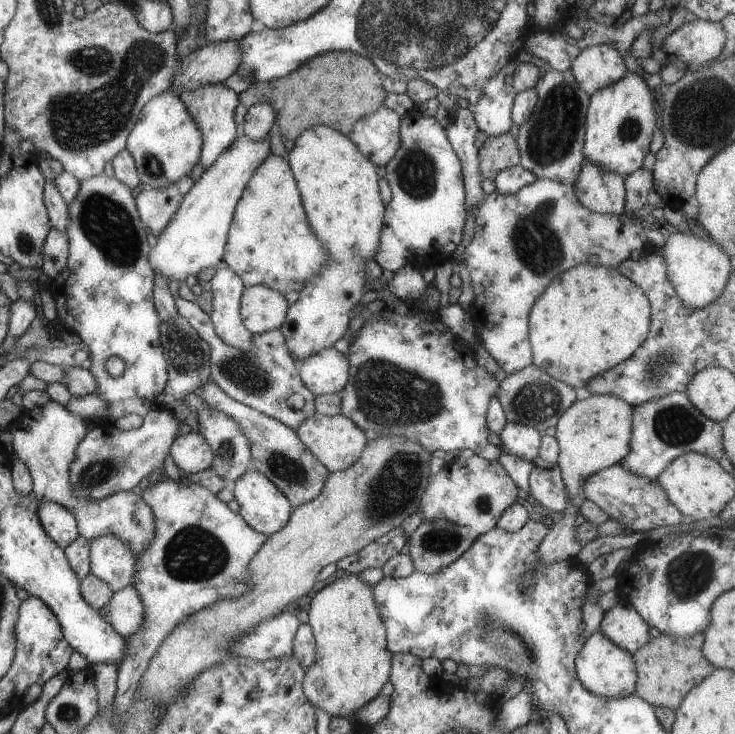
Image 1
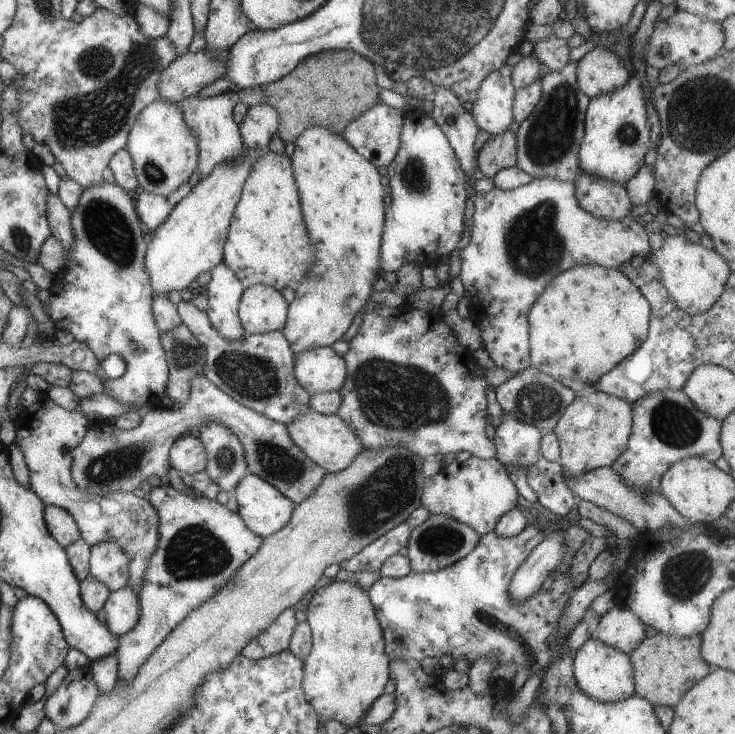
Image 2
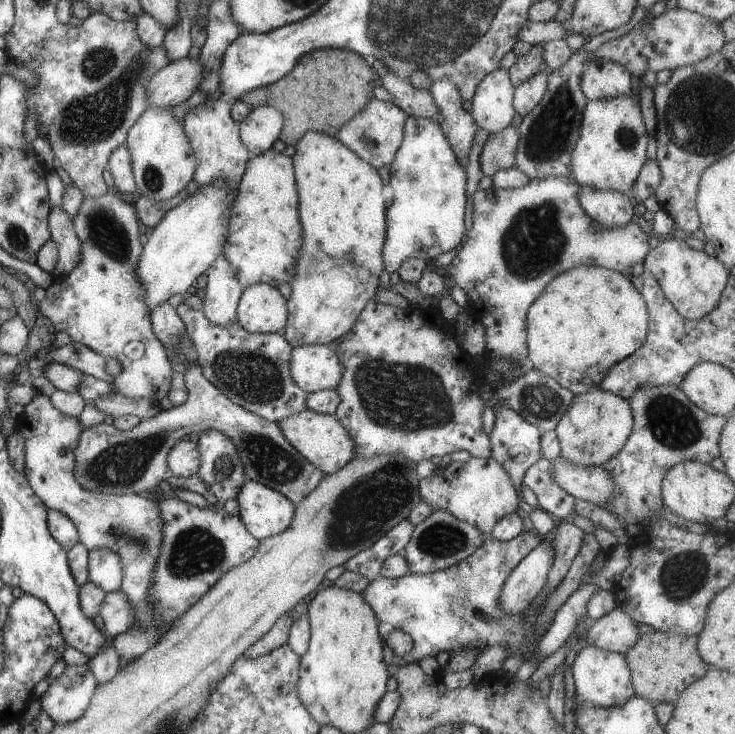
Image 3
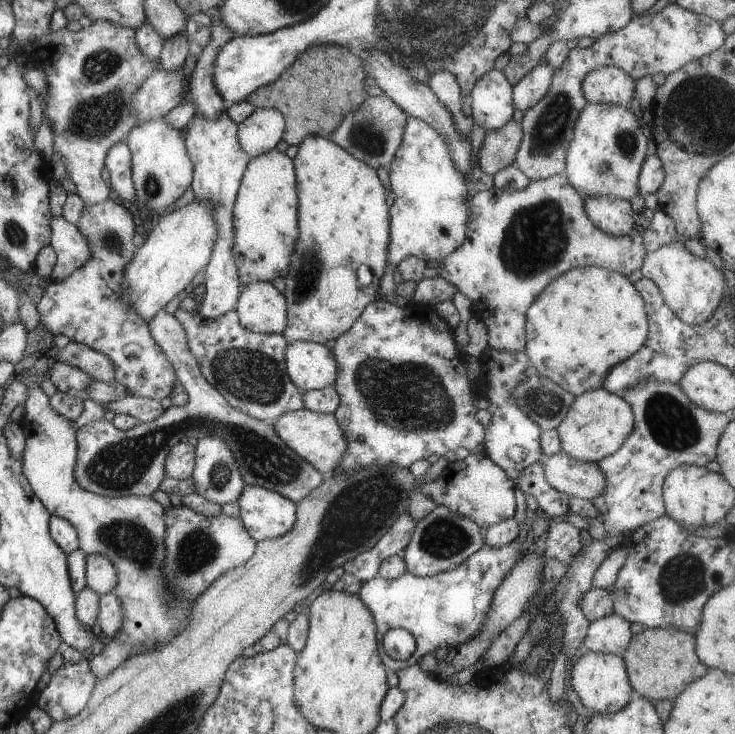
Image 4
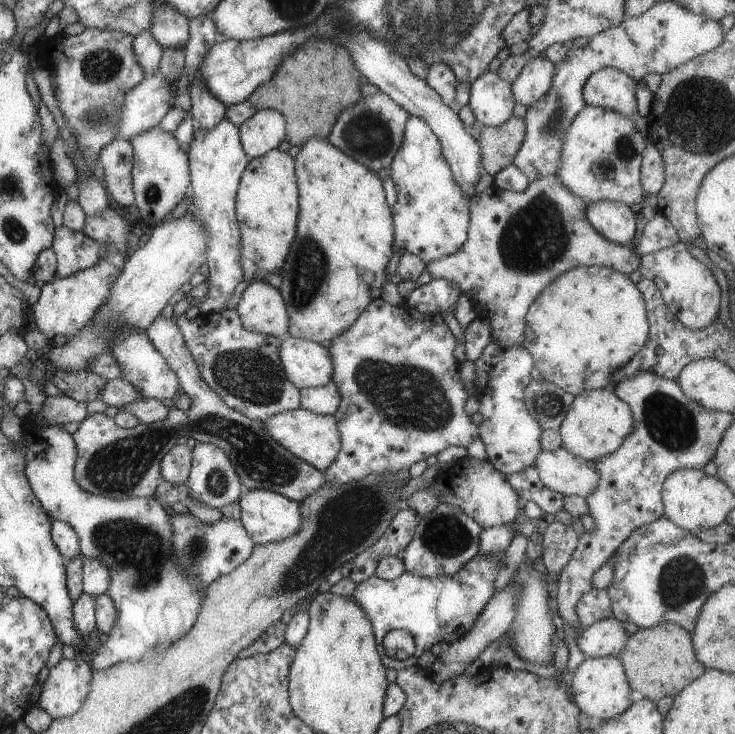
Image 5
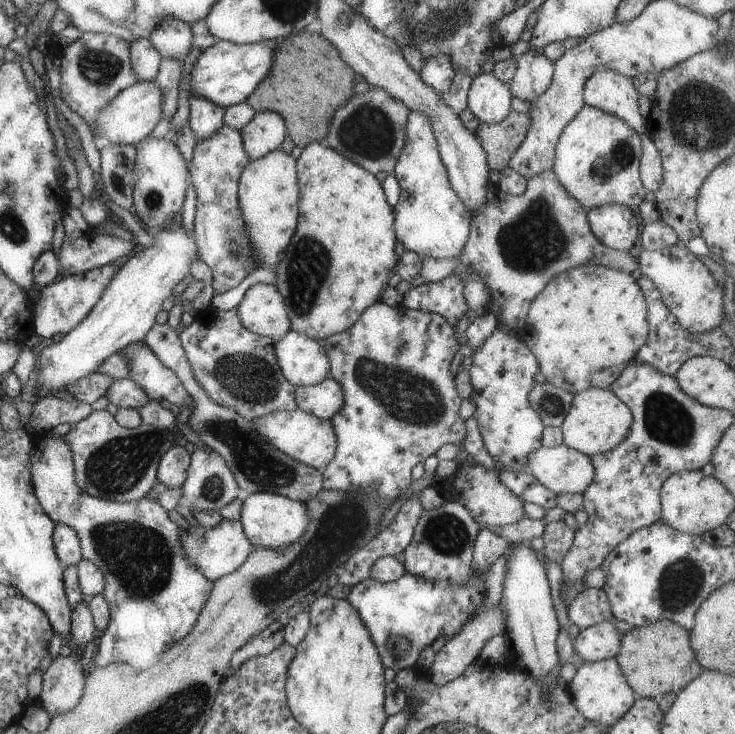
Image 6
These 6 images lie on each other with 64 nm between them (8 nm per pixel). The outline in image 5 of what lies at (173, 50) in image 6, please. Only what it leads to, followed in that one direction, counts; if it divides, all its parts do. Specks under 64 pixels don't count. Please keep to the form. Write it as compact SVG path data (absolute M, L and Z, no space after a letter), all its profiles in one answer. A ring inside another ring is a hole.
M156 3L153 6L152 24L149 29L164 49L185 48L189 38L189 21L168 3Z

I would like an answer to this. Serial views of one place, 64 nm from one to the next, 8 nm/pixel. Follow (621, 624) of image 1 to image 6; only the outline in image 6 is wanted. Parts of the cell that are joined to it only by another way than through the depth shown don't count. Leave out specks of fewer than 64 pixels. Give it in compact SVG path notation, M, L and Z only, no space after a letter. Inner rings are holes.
M602 621L581 630L574 640L573 648L585 661L609 659L618 654L622 635L614 621Z

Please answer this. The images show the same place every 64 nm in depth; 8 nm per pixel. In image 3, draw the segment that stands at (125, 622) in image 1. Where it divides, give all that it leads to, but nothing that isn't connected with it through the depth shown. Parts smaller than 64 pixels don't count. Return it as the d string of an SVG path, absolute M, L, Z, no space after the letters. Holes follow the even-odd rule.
M122 590L107 593L101 604L102 631L111 638L125 633L133 626L133 608Z

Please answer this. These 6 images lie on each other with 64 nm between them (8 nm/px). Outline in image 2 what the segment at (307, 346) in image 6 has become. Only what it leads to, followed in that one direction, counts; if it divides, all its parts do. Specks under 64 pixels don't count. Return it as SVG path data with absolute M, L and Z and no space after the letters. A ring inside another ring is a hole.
M312 347L295 355L295 375L298 382L311 394L339 391L347 377L347 366L343 356L339 356L332 347Z

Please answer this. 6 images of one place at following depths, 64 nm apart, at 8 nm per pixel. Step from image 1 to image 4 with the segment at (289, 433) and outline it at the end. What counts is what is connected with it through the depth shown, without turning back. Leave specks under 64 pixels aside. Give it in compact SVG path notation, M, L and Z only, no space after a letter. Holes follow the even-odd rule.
M162 307L148 323L155 342L175 368L177 380L189 389L188 402L183 406L171 406L158 418L125 431L118 430L114 423L104 418L79 428L77 461L73 470L78 484L84 490L110 498L150 497L166 476L165 460L170 449L188 437L201 439L212 435L230 447L246 485L267 488L298 504L325 479L323 474L280 439L271 423L230 406L204 378L196 357L189 349L178 315L168 313L166 307Z

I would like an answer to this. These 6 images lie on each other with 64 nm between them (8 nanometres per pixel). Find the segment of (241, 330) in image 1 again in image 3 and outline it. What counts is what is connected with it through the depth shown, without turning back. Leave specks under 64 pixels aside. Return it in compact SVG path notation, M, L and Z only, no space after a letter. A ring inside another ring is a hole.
M223 250L207 268L206 301L202 312L217 325L228 326L237 320L237 306L244 287L234 274Z

